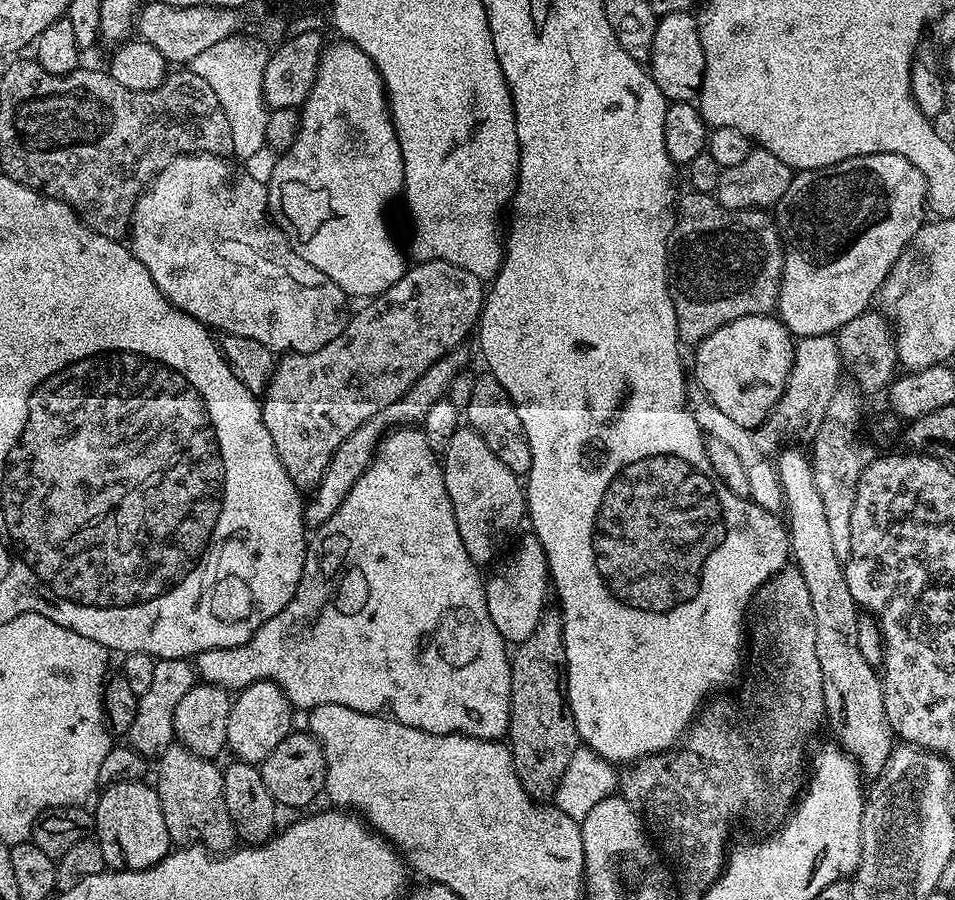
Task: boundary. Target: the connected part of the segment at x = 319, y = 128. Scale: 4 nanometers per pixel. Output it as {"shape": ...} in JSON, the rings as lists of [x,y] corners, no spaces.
{"shape":[[[347,42],[336,43],[340,44],[329,43],[320,55],[316,84],[310,90],[306,102],[299,109],[300,133],[294,146],[290,146],[290,150],[279,153],[275,157],[276,165],[272,168],[272,177],[267,177],[266,180],[268,211],[275,224],[284,231],[284,237],[288,239],[290,246],[298,254],[298,258],[306,258],[306,262],[310,262],[310,266],[322,270],[322,274],[326,274],[326,278],[330,278],[330,282],[334,282],[343,290],[345,297],[375,298],[386,290],[390,290],[390,286],[394,286],[394,282],[398,282],[398,278],[402,278],[406,271],[404,256],[400,253],[395,238],[392,237],[391,226],[388,225],[388,207],[395,200],[399,201],[404,191],[404,159],[402,150],[398,146],[396,131],[392,125],[392,113],[388,111],[388,97],[384,91],[384,83],[375,62],[362,50],[358,50],[358,46]]]}

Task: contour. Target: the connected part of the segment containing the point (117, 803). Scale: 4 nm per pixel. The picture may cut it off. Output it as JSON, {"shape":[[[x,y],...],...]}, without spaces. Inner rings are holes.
{"shape":[[[131,780],[109,784],[99,793],[100,801],[94,807],[94,839],[109,869],[137,872],[152,868],[163,862],[173,847],[166,818],[162,818],[162,802],[158,802],[155,787],[144,783]]]}

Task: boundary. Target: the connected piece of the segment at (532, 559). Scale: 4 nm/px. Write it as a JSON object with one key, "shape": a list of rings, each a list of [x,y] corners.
{"shape":[[[535,534],[527,535],[521,535],[511,545],[507,555],[491,569],[492,577],[490,575],[487,577],[484,586],[490,618],[494,618],[494,626],[498,626],[498,634],[502,634],[505,642],[512,646],[526,642],[526,638],[534,634],[534,626],[538,626],[538,618],[546,611],[544,599],[550,596],[546,550],[542,550],[542,542],[538,542]]]}

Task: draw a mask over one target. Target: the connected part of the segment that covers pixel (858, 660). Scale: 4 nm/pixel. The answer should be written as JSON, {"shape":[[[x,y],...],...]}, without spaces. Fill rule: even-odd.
{"shape":[[[785,447],[775,457],[774,463],[784,491],[784,508],[786,513],[788,512],[786,527],[790,556],[794,561],[794,567],[800,571],[802,578],[806,578],[806,586],[810,590],[810,606],[814,606],[814,650],[818,650],[818,670],[822,670],[826,728],[836,735],[833,736],[835,743],[856,761],[863,775],[875,778],[883,772],[894,747],[894,733],[884,709],[884,685],[877,669],[870,662],[866,662],[866,658],[862,658],[862,650],[858,650],[858,630],[862,616],[850,594],[850,586],[846,586],[842,558],[834,554],[834,538],[830,535],[830,524],[826,522],[822,496],[818,494],[818,486],[814,486],[812,461],[796,448],[799,447]]]}

